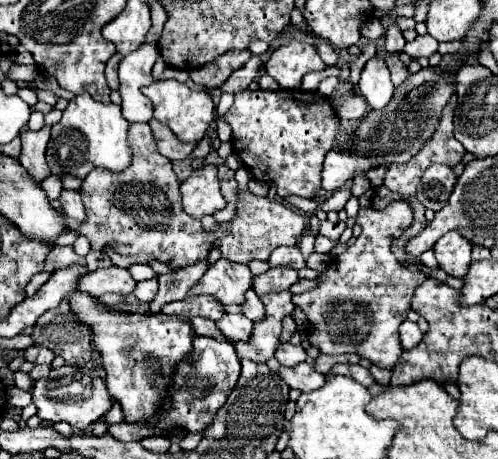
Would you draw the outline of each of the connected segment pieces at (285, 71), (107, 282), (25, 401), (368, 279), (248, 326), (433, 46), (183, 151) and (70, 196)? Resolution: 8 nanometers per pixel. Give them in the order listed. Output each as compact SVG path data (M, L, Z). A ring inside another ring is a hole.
M289 42L277 48L265 62L267 74L273 76L285 90L297 90L301 86L301 78L307 72L323 68L325 64L315 46L307 42Z
M109 266L109 268L99 268L99 270L85 274L79 280L77 290L87 292L93 298L107 294L107 292L117 292L117 294L125 296L125 294L133 292L135 284L137 282L131 278L129 270L119 268L119 266Z
M9 386L9 388L7 388L7 402L9 402L11 406L25 408L25 406L31 404L31 394L29 394L29 392L23 392L23 390L15 388L15 386Z
M393 200L383 210L373 208L361 208L357 214L357 224L363 228L357 242L347 248L341 256L337 256L321 274L319 282L313 290L293 296L293 304L299 306L307 318L309 318L309 342L315 346L321 354L359 354L361 358L367 358L379 368L393 368L403 352L399 342L399 324L407 318L407 312L411 308L413 292L423 280L427 278L421 270L407 270L399 264L399 260L391 254L389 246L391 240L401 236L403 228L409 228L413 222L413 210L407 200Z
M225 314L219 322L217 328L223 332L223 336L227 336L233 342L239 340L249 340L251 330L253 330L253 322L247 320L243 314Z
M423 34L423 36L417 36L413 42L407 42L405 44L405 52L411 56L411 58L417 58L417 56L431 56L437 52L437 46L439 42L431 36L431 34Z
M151 120L149 126L151 126L153 136L155 136L155 140L157 140L159 152L161 152L163 156L167 156L169 160L185 160L185 158L193 152L195 144L181 142L181 140L171 132L171 128L167 128L165 124L161 124L159 120Z
M63 190L61 196L59 196L59 202L61 202L63 212L67 216L77 218L77 220L85 220L85 208L83 208L79 192L75 192L75 190Z

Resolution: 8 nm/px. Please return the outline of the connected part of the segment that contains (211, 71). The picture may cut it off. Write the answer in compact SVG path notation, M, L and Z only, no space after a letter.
M241 50L241 52L227 52L223 56L219 56L219 60L205 64L203 68L197 68L191 72L193 82L203 84L207 88L217 88L221 86L235 70L243 68L251 58L249 50Z

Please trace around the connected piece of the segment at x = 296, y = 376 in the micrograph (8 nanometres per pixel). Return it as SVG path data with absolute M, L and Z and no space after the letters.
M301 362L293 368L279 366L277 374L287 382L289 388L297 388L301 392L313 392L313 390L317 390L319 386L325 384L325 376L315 372L307 362Z

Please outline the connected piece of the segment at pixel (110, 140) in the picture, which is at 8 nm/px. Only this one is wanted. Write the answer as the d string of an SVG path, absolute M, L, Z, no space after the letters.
M87 92L79 94L63 110L59 124L51 128L51 140L47 144L47 162L55 176L87 176L93 168L107 168L111 172L123 172L131 160L131 148L127 144L129 122L121 116L121 106L95 102Z

